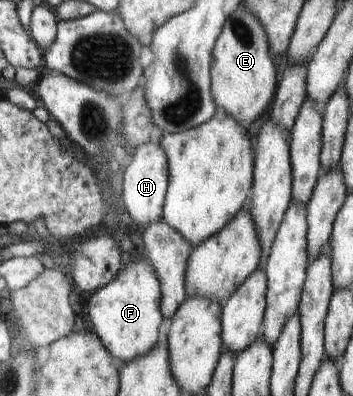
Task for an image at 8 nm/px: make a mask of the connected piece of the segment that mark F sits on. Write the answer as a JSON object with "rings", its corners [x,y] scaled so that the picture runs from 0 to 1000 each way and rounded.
{"rings":[[[388,641],[340,682],[309,717],[280,727],[252,753],[252,808],[309,894],[326,909],[365,914],[422,894],[450,859],[450,823],[462,813],[456,788],[456,707],[428,667]]]}

